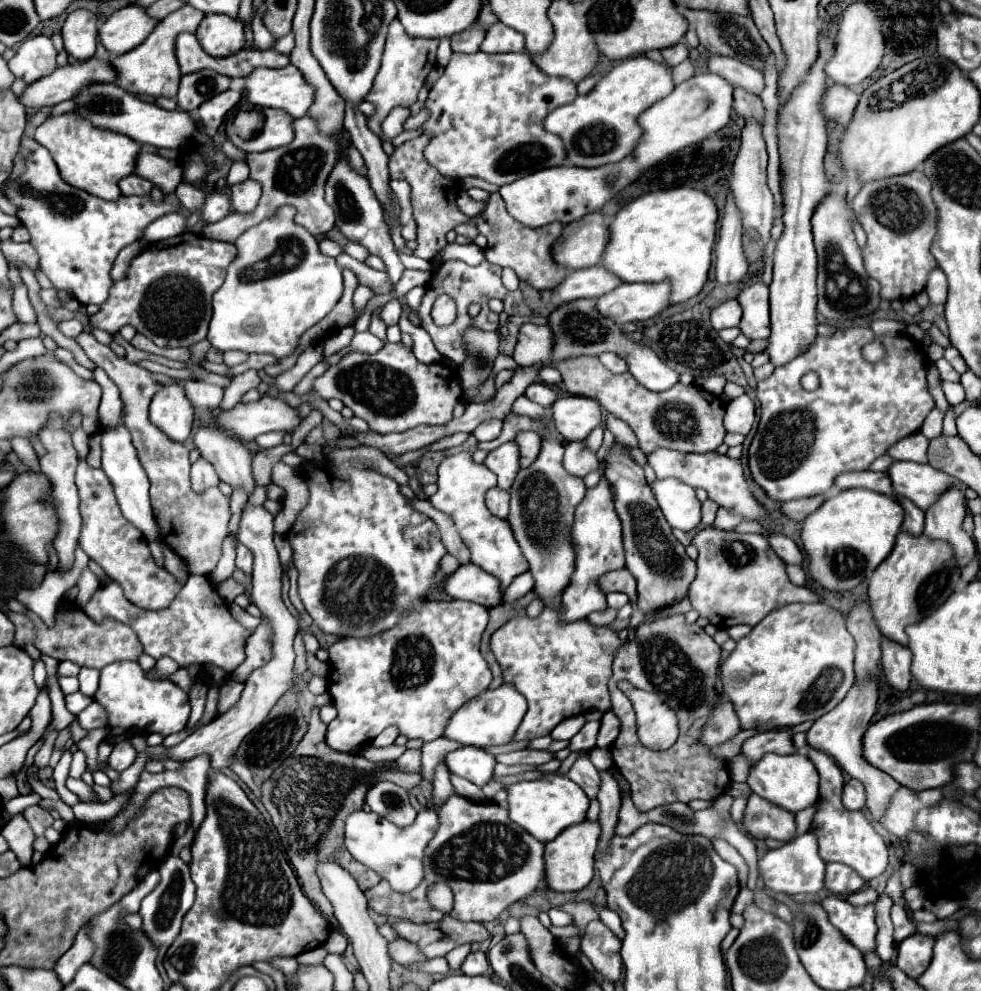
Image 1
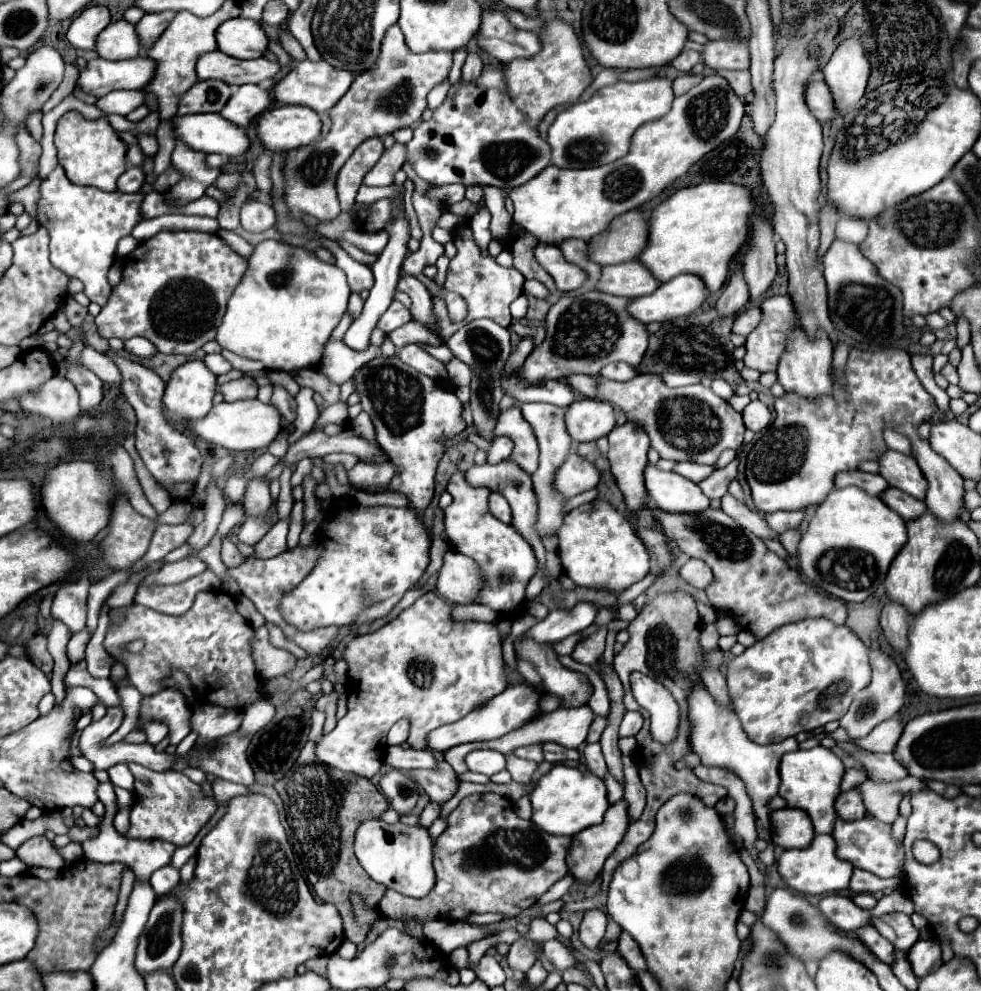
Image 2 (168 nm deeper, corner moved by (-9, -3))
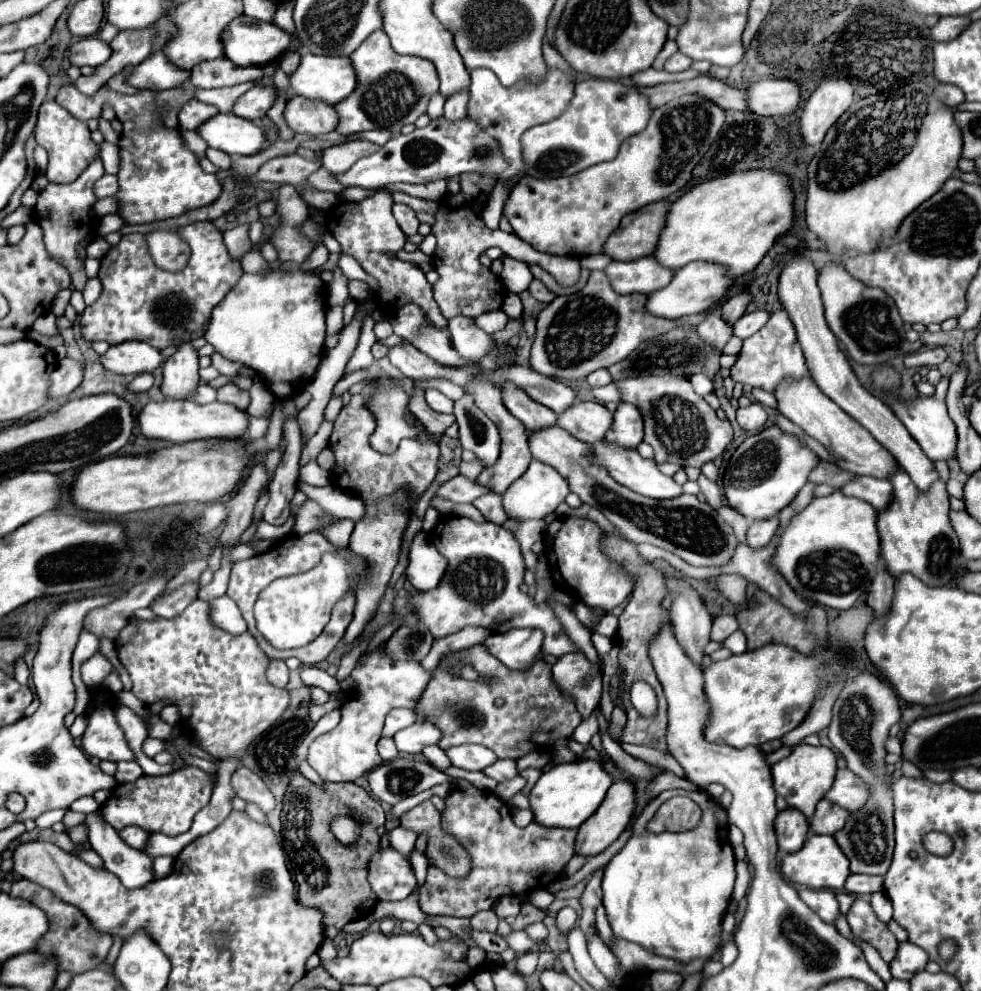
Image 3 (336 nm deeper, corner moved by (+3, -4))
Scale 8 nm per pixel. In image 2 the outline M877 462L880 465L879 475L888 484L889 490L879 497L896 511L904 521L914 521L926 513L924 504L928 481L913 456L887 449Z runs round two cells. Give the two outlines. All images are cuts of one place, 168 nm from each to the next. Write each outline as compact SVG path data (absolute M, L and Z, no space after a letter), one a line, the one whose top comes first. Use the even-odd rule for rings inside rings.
M887 449L877 462L882 475L891 487L895 487L922 501L926 497L928 481L913 456Z
M889 487L889 490L879 497L892 511L896 511L896 513L902 516L902 519L906 522L914 521L917 517L924 515L927 510L924 500L920 501L920 499L916 499L895 487Z

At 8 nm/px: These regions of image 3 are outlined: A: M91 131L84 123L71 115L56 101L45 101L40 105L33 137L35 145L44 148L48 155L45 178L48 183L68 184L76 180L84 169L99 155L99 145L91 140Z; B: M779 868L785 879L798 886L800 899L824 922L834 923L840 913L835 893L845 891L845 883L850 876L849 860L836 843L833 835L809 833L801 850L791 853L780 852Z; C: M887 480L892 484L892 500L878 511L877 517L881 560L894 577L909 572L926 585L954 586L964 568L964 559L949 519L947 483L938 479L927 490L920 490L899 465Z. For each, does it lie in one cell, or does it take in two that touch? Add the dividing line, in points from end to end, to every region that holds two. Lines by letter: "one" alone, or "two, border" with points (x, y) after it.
A: one
B: two, border (799, 888), (805, 886), (829, 889), (835, 892)
C: one

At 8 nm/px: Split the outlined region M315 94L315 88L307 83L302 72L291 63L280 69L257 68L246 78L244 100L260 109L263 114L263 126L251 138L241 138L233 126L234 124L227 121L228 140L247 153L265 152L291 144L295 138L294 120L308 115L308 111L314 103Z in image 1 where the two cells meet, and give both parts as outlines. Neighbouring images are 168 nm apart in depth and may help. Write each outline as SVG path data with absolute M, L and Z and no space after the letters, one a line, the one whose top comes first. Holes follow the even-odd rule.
M291 63L280 69L257 68L250 76L247 76L244 88L244 100L256 108L282 109L296 119L308 115L308 111L314 103L315 94L315 88L307 83L302 72Z
M259 108L263 126L251 138L241 138L231 121L226 123L228 140L247 153L265 152L291 144L295 138L294 120L287 111L277 108Z

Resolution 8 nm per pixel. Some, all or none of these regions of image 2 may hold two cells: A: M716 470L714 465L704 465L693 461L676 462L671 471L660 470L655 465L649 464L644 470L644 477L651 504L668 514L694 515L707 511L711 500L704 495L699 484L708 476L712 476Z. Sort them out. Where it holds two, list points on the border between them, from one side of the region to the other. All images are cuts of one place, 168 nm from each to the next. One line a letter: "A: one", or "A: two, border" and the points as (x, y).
A: two, border (671, 471), (681, 474), (698, 484)

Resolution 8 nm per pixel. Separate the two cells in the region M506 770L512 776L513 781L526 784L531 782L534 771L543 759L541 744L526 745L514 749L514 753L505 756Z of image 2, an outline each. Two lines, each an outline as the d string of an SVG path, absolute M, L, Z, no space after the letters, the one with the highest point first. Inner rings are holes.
M538 743L535 745L526 745L525 747L518 747L518 749L514 749L513 754L521 757L522 759L534 761L539 764L545 761L543 759L541 744Z
M514 754L505 756L505 759L507 761L505 768L512 776L513 781L521 784L531 782L533 773L538 769L539 763L522 759Z

